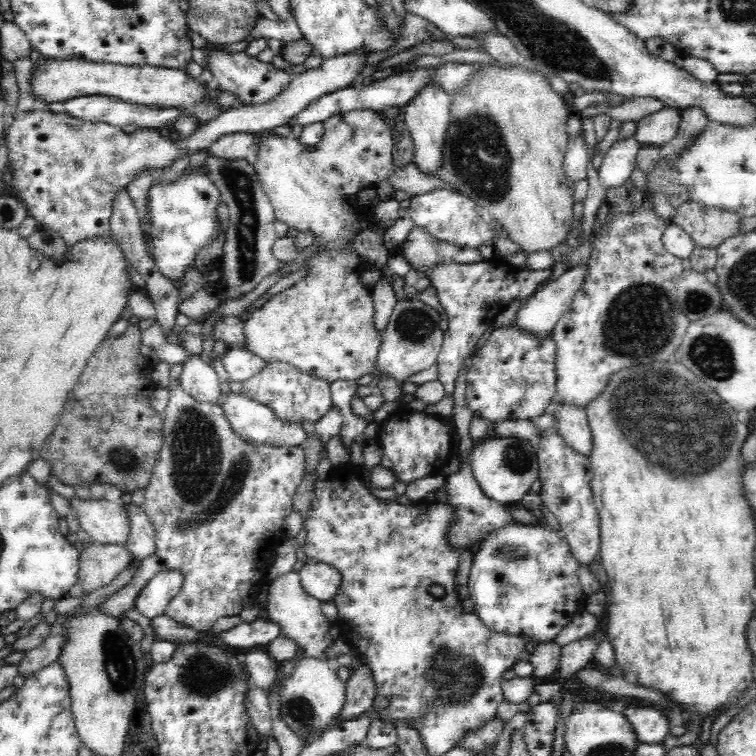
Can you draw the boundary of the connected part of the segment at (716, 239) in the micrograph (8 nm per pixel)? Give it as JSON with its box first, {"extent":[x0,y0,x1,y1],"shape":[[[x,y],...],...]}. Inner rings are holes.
{"extent":[671,202,743,249],"shape":[[[688,202],[674,208],[671,222],[690,235],[694,246],[717,249],[722,241],[741,233],[743,219],[740,214],[727,208]]]}

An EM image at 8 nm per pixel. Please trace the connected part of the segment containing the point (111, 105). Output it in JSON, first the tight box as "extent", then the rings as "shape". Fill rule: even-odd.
{"extent":[57,95,178,128],"shape":[[[100,95],[71,98],[62,101],[57,108],[80,120],[102,121],[120,128],[128,124],[138,128],[162,128],[178,118],[178,109],[156,109]]]}

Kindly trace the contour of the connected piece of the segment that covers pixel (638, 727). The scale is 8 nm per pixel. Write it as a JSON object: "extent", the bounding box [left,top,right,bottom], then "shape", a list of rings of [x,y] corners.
{"extent":[622,707,670,743],"shape":[[[623,707],[622,715],[628,719],[636,733],[637,743],[662,743],[670,726],[662,712],[651,707]]]}

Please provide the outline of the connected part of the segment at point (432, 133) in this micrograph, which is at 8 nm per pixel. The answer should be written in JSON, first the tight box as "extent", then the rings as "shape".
{"extent":[405,85,451,177],"shape":[[[428,85],[422,89],[405,107],[405,125],[414,145],[414,156],[412,163],[419,169],[419,172],[428,176],[438,177],[443,161],[443,144],[445,134],[449,127],[449,112],[451,109],[451,98],[446,95],[440,85]]]}

